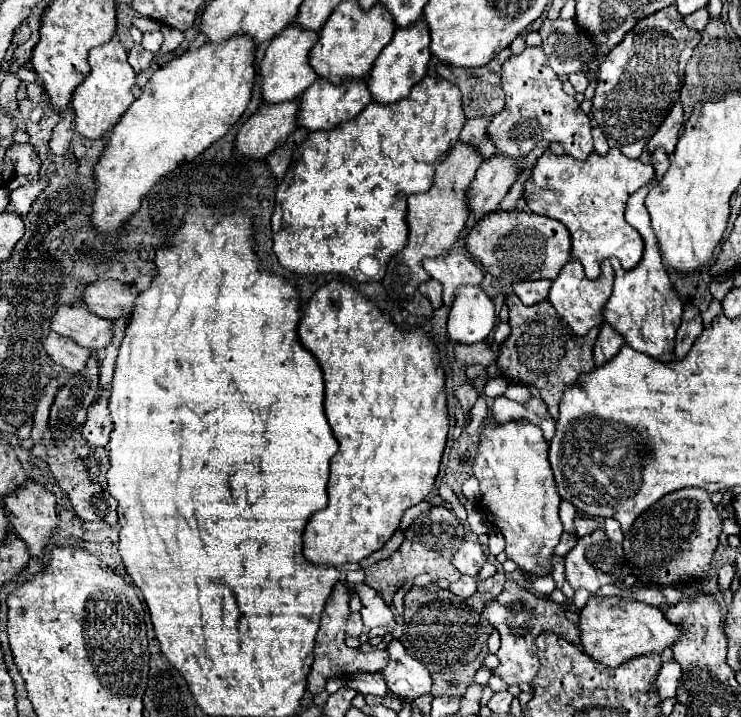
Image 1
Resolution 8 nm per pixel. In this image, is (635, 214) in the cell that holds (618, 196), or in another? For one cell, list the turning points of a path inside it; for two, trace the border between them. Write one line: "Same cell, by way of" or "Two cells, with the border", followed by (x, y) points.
Two cells, with the border (643, 253), (644, 239), (638, 230), (628, 224), (628, 221), (625, 219), (625, 211), (630, 196), (649, 183), (652, 184)

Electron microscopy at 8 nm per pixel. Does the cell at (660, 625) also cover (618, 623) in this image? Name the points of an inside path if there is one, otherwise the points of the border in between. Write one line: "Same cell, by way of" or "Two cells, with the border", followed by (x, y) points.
Same cell, by way of (643, 617)

